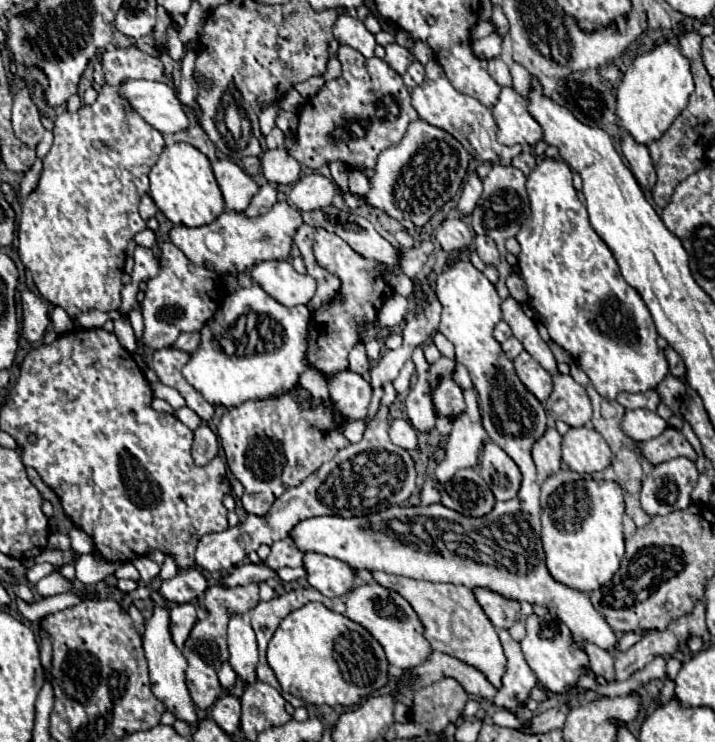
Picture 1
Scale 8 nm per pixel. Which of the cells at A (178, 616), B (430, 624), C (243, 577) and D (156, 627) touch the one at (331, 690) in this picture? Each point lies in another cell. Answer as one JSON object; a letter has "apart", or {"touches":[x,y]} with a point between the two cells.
{"A":"apart","B":"apart","C":"apart","D":"apart"}

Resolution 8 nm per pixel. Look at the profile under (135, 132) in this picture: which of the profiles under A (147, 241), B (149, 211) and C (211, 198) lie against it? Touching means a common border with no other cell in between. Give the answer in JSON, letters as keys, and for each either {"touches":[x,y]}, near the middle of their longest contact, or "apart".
{"A":{"touches":[138,231]},"B":{"touches":[138,209]},"C":{"touches":[154,165]}}

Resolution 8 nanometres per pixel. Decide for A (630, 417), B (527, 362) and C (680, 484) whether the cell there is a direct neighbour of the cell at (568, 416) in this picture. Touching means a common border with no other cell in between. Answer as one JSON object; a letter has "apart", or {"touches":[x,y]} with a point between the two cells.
{"A":"apart","B":{"touches":[551,390]},"C":"apart"}

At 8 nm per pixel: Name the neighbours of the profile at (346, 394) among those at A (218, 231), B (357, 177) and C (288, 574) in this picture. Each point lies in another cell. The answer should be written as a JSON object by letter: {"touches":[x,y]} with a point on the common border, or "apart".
{"A":"apart","B":"apart","C":"apart"}

